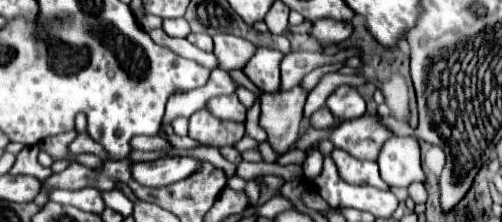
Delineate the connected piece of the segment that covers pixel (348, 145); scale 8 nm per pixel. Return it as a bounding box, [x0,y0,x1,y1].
[296,114,393,162]

